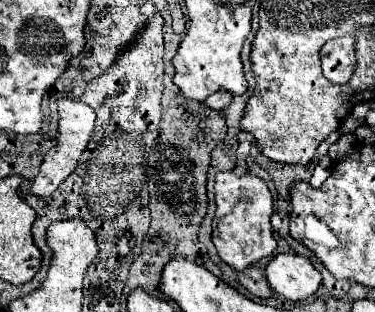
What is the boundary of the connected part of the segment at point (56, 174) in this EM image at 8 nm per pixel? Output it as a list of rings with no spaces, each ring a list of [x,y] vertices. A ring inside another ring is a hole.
[[[60,99],[58,101],[58,145],[52,147],[48,151],[48,155],[44,157],[42,165],[40,165],[40,175],[34,177],[32,181],[32,189],[30,193],[34,195],[50,195],[78,165],[78,159],[82,155],[82,151],[86,149],[88,139],[92,137],[92,129],[94,129],[94,121],[96,121],[96,113],[90,105],[82,103],[82,101],[74,101],[74,99]]]

